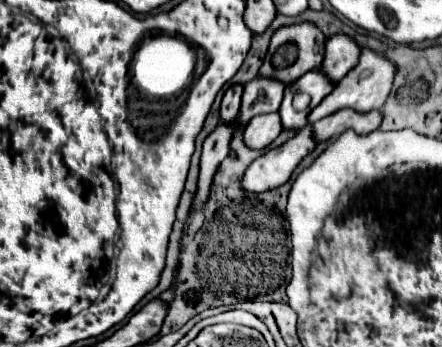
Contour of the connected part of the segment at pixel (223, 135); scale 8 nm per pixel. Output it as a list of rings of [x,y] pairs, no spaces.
[[[220,123],[204,141],[204,149],[202,149],[202,157],[200,157],[198,191],[196,191],[196,197],[192,199],[194,211],[200,209],[208,201],[208,193],[210,193],[212,179],[216,175],[216,169],[230,151],[228,143],[230,143],[230,137],[232,137],[232,129],[234,129],[234,125]]]

